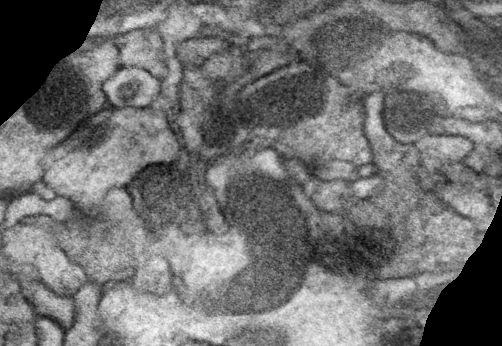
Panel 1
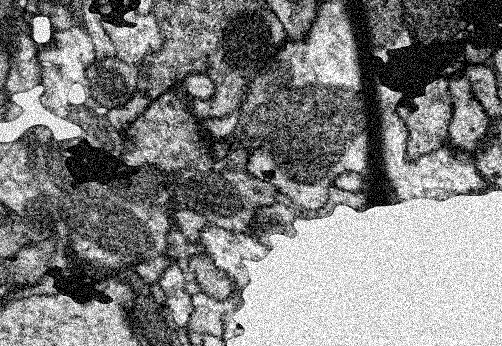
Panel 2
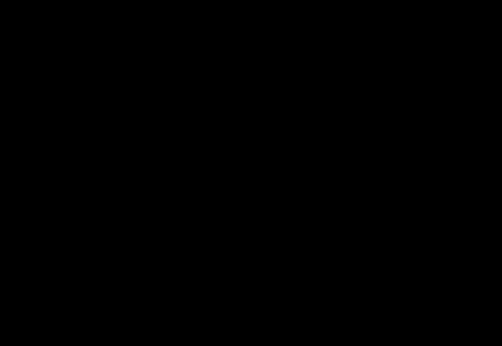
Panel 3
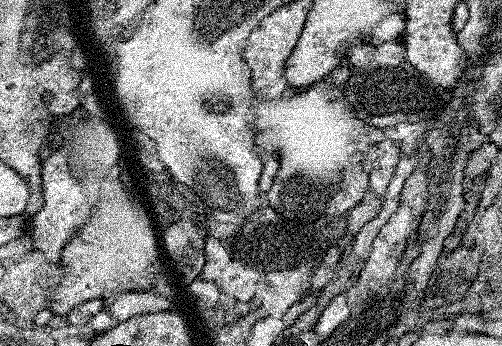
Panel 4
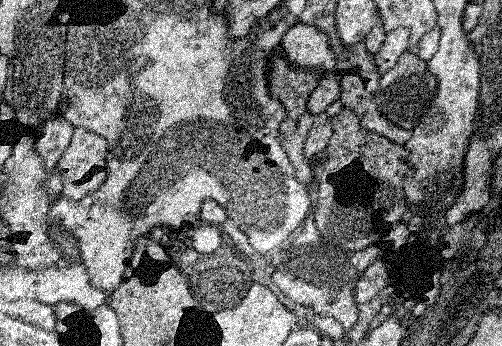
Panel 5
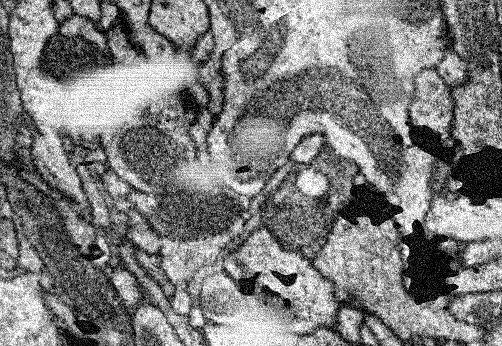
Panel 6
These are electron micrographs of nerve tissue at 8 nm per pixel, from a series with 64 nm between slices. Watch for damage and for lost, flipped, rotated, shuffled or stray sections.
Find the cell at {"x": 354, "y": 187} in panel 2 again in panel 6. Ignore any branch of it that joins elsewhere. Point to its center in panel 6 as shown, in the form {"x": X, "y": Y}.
{"x": 307, "y": 150}

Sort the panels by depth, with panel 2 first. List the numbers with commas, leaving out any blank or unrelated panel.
2, 1, 5, 6, 4

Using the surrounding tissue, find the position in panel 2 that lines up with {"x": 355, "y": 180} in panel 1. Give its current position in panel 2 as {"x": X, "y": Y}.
{"x": 191, "y": 93}

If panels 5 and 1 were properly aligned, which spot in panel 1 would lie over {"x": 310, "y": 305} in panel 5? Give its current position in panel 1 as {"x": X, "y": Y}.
{"x": 183, "y": 101}

